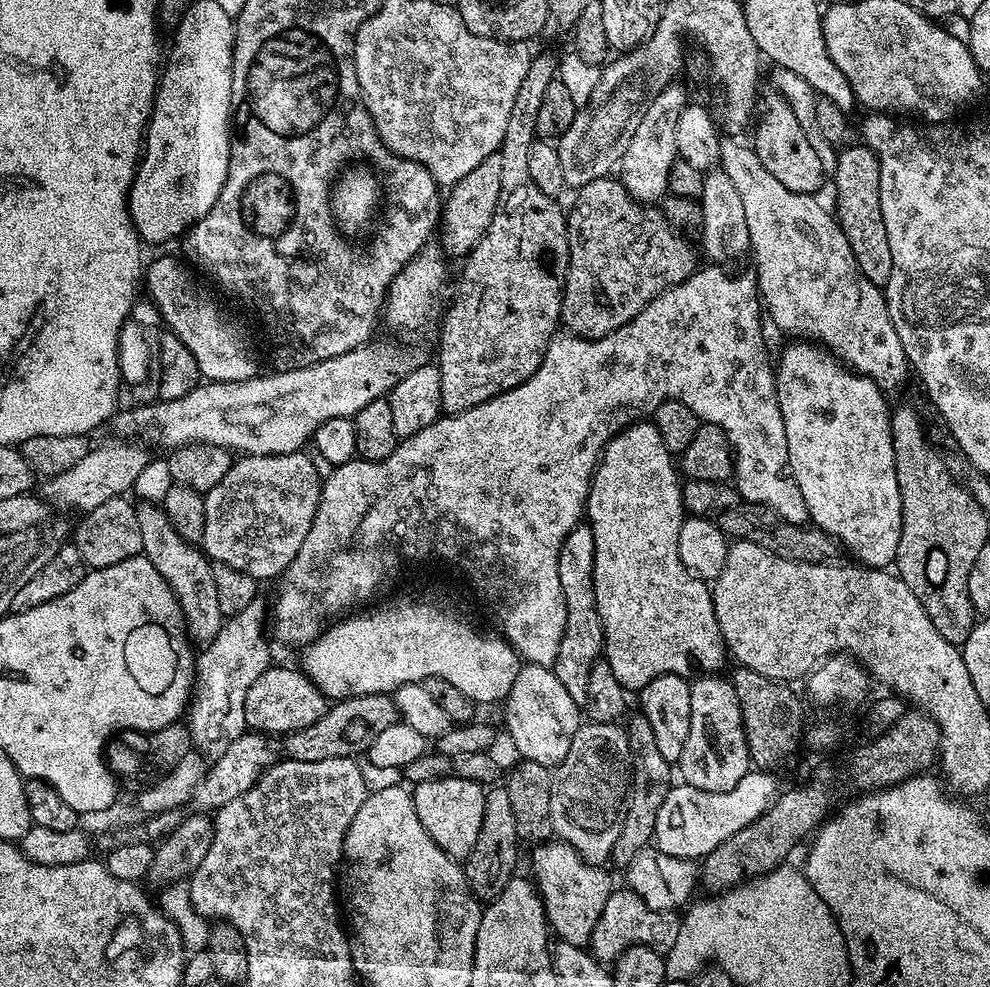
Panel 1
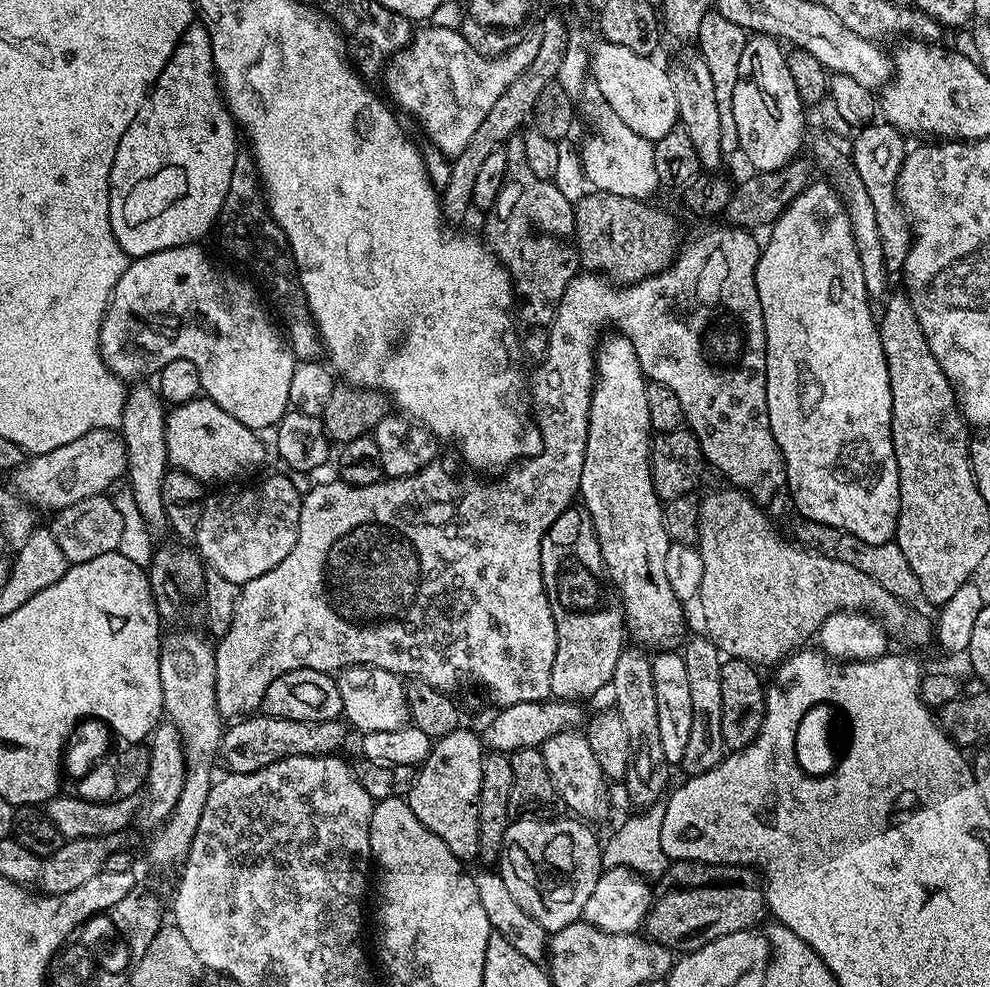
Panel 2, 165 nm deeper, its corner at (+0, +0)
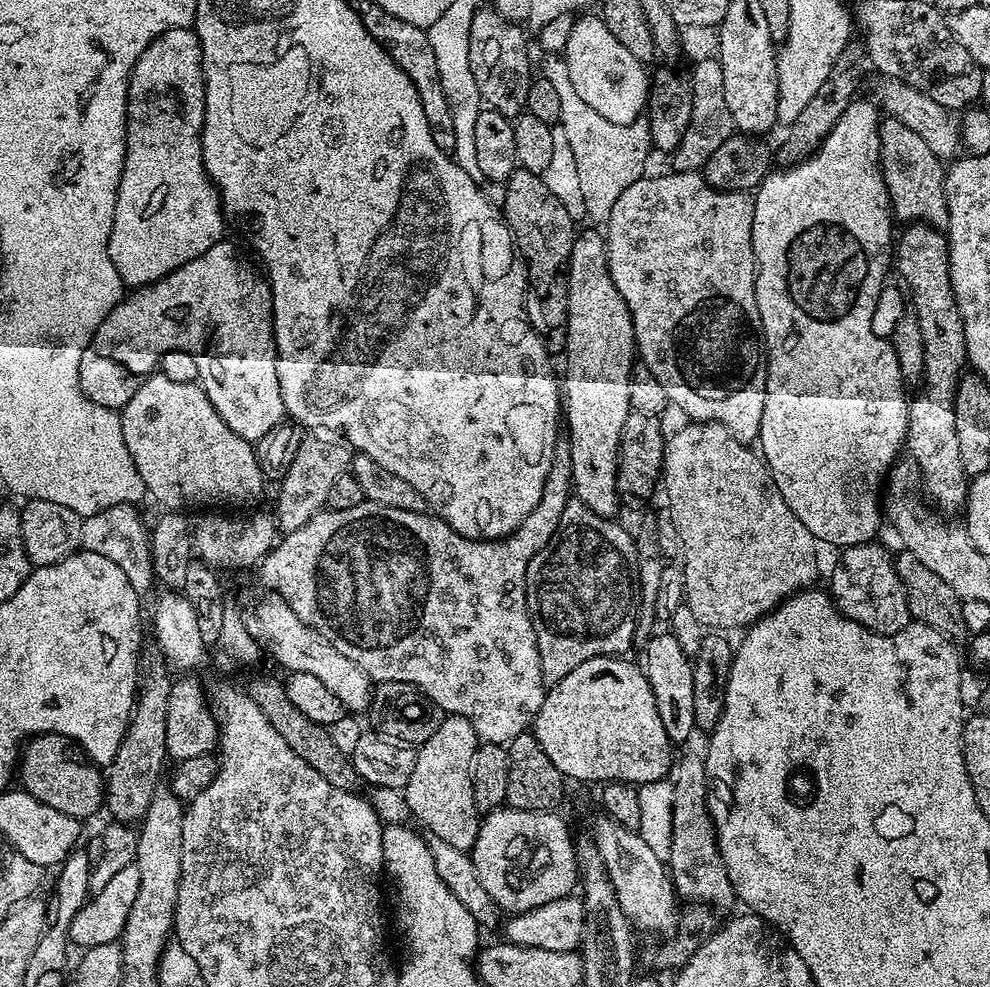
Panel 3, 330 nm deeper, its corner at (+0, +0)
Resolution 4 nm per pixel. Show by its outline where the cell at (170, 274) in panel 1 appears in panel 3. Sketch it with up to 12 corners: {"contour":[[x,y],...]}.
{"contour":[[230,240],[129,291],[82,350],[123,410],[166,353],[255,442],[286,413],[272,287]]}

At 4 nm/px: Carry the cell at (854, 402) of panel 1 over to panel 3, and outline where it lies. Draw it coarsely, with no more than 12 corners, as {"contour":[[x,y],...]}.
{"contour":[[857,98],[755,189],[758,437],[821,545],[875,541],[908,439]]}

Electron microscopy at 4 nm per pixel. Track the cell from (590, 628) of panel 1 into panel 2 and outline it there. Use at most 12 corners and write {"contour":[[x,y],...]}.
{"contour":[[567,508],[542,538],[554,614],[550,690],[612,683],[624,606],[594,522]]}

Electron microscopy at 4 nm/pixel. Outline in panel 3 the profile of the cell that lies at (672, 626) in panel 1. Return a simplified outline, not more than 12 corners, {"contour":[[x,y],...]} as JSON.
{"contour":[[603,231],[568,263],[562,416],[575,499],[612,518],[637,363]]}

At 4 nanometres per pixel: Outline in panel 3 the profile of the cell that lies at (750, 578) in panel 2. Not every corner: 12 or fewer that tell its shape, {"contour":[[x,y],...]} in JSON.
{"contour":[[721,424],[664,446],[684,598],[747,629],[811,589],[818,542]]}

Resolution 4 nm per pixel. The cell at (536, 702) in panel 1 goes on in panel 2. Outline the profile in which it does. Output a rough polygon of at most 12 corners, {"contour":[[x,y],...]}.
{"contour":[[587,735],[544,741],[565,809],[584,822],[608,812],[606,778]]}

